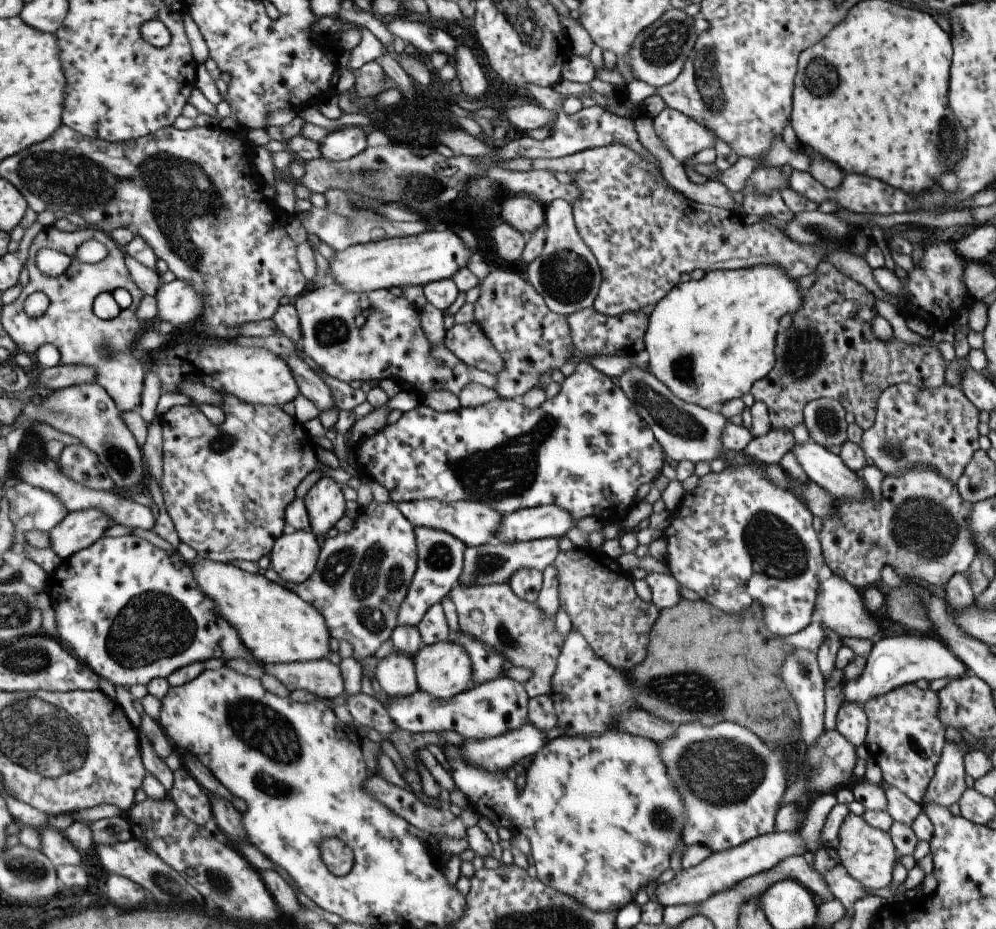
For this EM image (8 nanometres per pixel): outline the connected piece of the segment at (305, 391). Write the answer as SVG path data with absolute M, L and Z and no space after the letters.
M295 353L286 360L296 378L300 393L308 398L316 409L320 410L320 413L334 409L336 405L332 397L332 390L323 378L310 369L310 366Z

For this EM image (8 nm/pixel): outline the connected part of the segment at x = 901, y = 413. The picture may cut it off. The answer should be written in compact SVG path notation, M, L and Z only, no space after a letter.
M909 383L890 386L878 400L874 425L863 432L860 444L867 458L872 458L884 475L892 475L896 468L905 471L918 465L919 467L932 467L939 474L945 476L952 483L960 479L964 468L970 463L974 454L980 449L978 424L980 411L968 400L959 386L944 384L939 388L916 387Z

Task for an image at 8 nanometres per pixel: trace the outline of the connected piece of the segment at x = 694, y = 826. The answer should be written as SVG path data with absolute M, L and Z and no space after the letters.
M697 721L683 723L675 728L671 737L656 744L666 774L682 796L682 804L686 810L686 824L682 836L684 844L704 844L712 853L717 853L774 831L778 804L782 802L788 786L788 756L785 748L775 749L748 728L731 721L712 727L704 727Z

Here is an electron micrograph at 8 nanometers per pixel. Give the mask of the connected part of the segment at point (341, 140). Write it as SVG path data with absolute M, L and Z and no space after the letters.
M345 126L334 130L320 142L321 157L330 161L353 158L368 148L369 128Z

